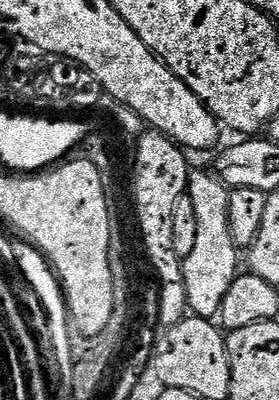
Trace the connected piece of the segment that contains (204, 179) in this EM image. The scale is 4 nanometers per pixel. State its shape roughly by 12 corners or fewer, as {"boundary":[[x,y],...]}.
{"boundary":[[189,175],[198,235],[183,259],[186,299],[216,319],[242,253],[230,235],[229,188]]}

